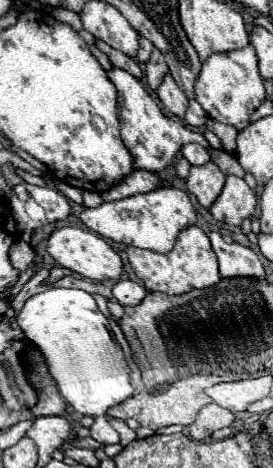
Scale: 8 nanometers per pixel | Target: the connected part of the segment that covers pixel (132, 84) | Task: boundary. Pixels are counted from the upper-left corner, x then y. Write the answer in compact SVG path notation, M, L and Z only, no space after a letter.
M111 68L107 72L109 80L115 84L117 88L117 98L119 98L119 124L121 124L121 138L125 142L125 146L131 150L131 154L135 156L135 168L139 170L149 170L149 172L157 172L163 170L171 164L173 156L181 150L183 144L187 142L197 142L205 148L209 148L209 142L193 132L187 130L183 124L167 118L157 102L145 92L145 88L139 84L137 78L133 78L127 70L121 68Z

